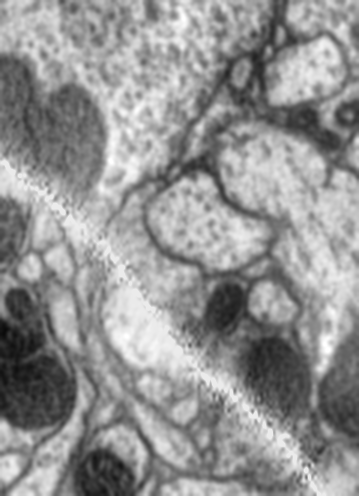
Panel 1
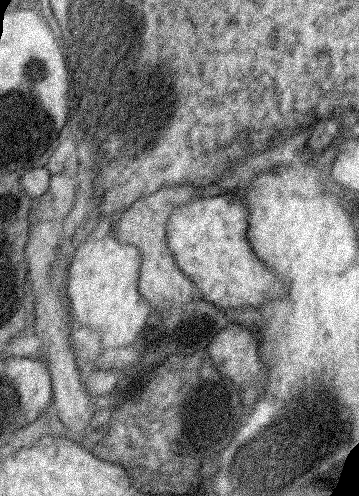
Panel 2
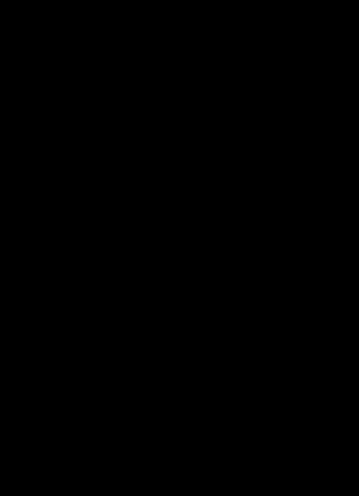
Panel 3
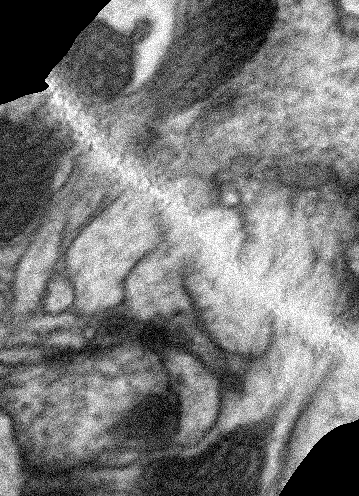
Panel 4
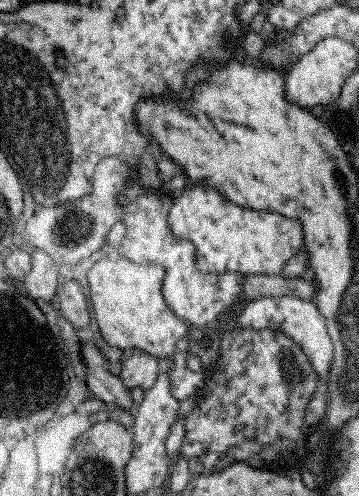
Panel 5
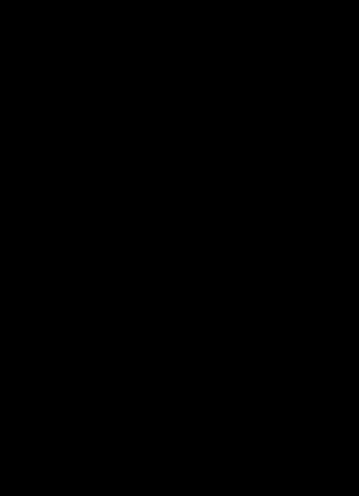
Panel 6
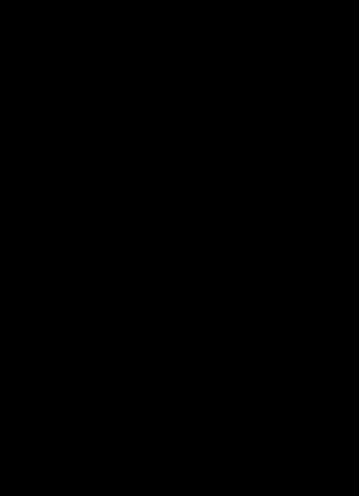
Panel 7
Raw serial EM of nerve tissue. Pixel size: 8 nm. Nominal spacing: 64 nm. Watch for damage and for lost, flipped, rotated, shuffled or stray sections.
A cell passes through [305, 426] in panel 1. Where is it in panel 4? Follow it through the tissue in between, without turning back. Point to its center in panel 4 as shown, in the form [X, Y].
[120, 457]

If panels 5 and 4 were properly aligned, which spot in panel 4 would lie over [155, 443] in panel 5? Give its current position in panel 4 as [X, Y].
[0, 341]

